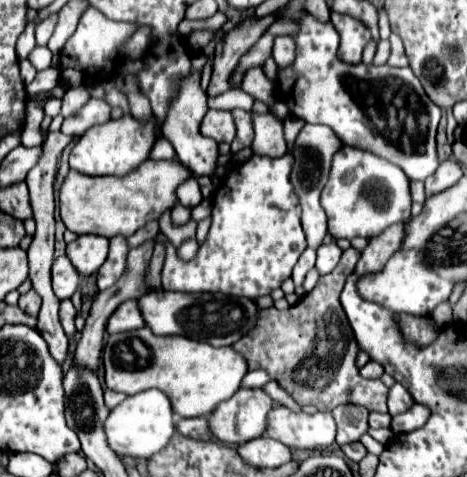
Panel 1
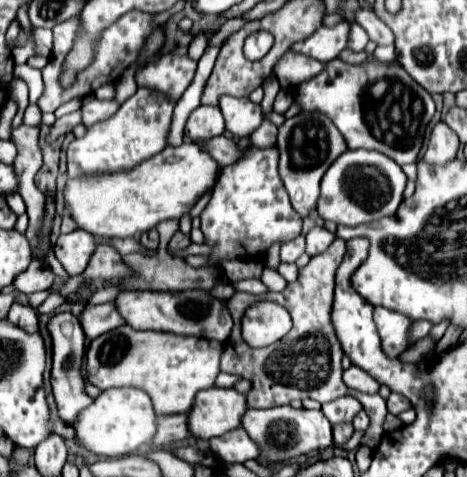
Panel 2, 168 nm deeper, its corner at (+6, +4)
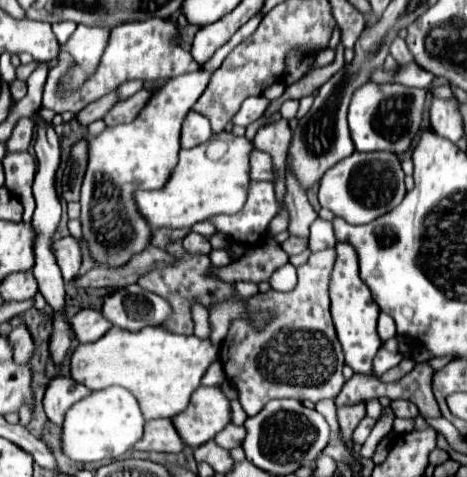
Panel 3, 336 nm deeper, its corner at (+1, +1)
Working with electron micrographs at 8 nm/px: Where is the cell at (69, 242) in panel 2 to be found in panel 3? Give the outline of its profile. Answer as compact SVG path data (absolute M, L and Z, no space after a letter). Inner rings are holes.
M64 237L64 239L54 241L54 255L56 255L56 263L62 271L64 281L72 281L82 263L82 253L80 253L78 241L74 237Z

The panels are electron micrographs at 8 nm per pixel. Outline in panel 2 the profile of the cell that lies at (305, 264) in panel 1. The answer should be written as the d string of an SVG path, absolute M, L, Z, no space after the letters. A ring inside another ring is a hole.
M299 236L281 246L281 262L295 262L301 254L305 254L305 236Z

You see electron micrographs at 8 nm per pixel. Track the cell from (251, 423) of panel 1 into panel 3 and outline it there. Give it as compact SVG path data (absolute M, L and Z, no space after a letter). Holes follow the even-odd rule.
M198 387L186 411L174 415L172 423L186 445L200 447L230 423L230 401L218 387Z

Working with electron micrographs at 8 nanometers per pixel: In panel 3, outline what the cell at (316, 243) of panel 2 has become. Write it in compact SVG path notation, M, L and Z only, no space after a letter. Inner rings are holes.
M318 217L310 225L310 241L308 243L310 243L312 251L334 247L336 245L336 237L334 237L334 231L332 231L332 223Z

